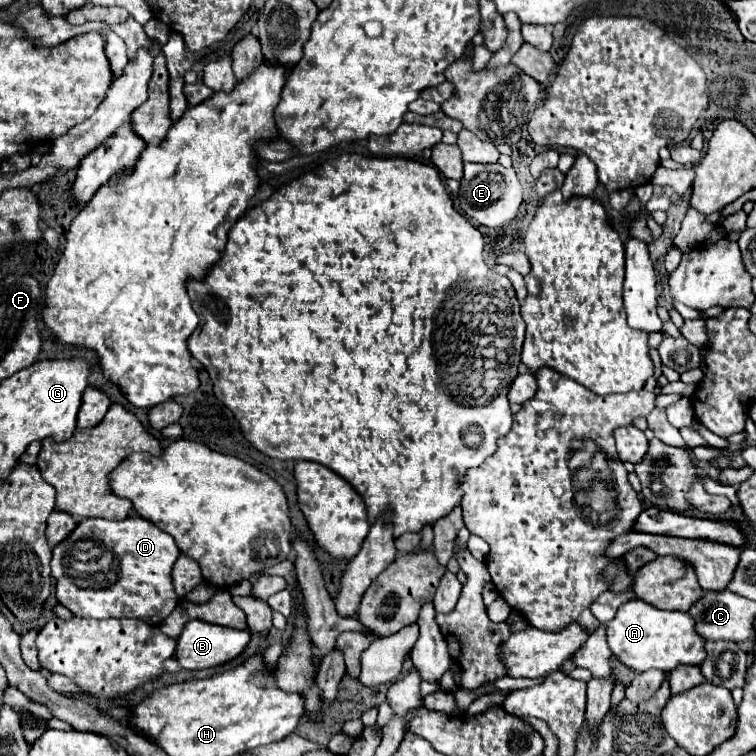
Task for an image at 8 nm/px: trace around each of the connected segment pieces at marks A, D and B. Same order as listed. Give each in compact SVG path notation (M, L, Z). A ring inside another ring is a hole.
M633 599L619 607L617 615L607 623L607 643L613 655L635 671L655 667L669 673L679 665L701 665L707 657L703 647L705 639L695 631L695 621L689 613L663 611L641 599Z
M135 515L127 521L83 521L83 525L75 527L67 541L59 543L59 547L53 549L51 569L57 581L57 601L75 617L135 617L147 621L153 627L159 627L179 603L171 581L171 569L179 555L179 547L169 537L169 533L151 525L151 521L143 521L143 517Z
M191 621L185 625L181 637L177 639L175 659L179 661L183 669L191 669L191 671L217 667L217 665L229 663L235 657L239 657L243 649L249 645L249 639L251 639L251 633L247 629L237 631L237 629L223 629L219 625L207 625L205 621Z

